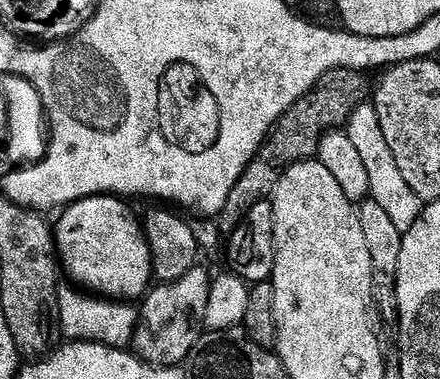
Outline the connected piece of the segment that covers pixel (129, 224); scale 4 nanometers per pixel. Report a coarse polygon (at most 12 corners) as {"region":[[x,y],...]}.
{"region":[[114,195],[62,208],[55,250],[72,284],[139,301],[144,224]]}

